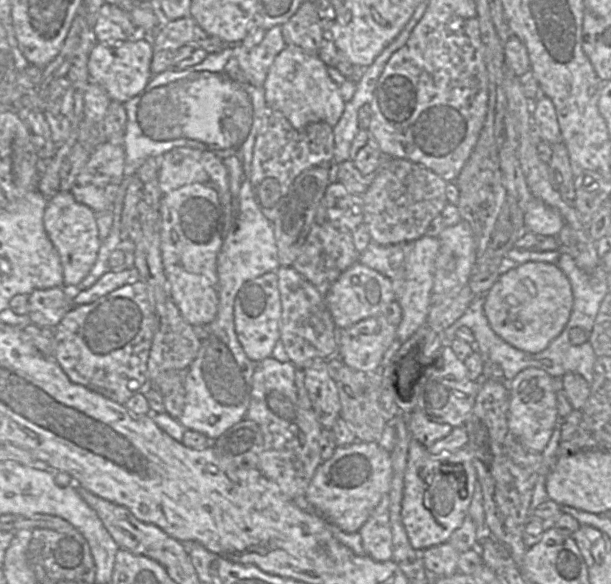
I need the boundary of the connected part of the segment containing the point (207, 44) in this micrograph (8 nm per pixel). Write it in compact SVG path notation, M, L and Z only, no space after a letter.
M191 16L169 21L152 42L152 76L167 70L178 50L187 44L197 44L207 53L221 52L230 45L205 32Z

